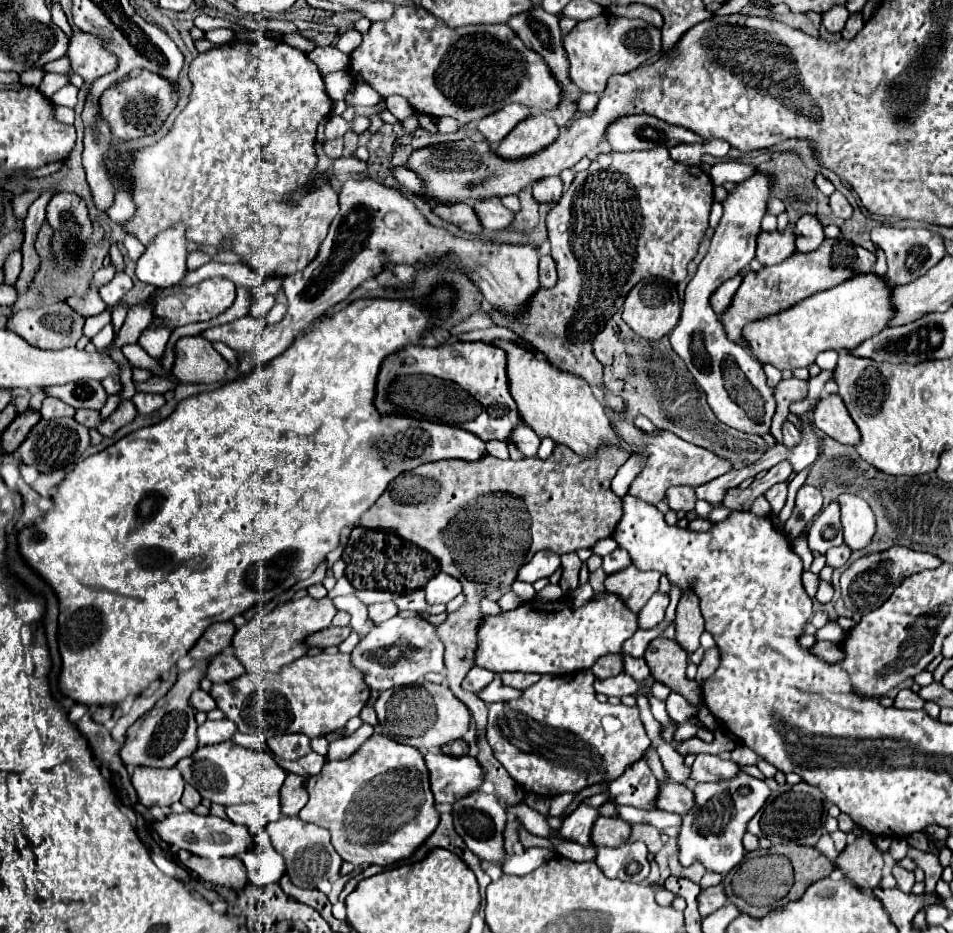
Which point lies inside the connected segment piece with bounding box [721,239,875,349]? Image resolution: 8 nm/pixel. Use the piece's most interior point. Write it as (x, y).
(762, 293)

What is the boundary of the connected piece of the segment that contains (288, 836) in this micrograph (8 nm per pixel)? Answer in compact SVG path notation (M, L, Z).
M283 815L279 821L269 823L267 831L269 831L271 843L277 849L277 853L281 853L285 857L287 875L291 877L291 881L297 887L315 889L319 879L323 879L323 877L329 879L329 877L339 873L339 867L341 867L343 859L333 849L331 841L329 841L329 831L327 829L323 829L319 825L313 825L313 823L305 823L299 817Z

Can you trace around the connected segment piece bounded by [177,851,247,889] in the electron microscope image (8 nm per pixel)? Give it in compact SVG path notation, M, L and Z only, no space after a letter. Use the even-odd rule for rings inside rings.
M179 851L177 861L199 875L203 881L211 881L215 885L225 885L233 889L241 889L247 883L247 869L237 857L225 857L219 861L205 859L199 855L191 855L189 851Z

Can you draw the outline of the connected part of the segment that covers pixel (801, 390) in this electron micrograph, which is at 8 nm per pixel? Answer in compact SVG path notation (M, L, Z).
M789 379L789 381L781 381L775 389L773 389L775 401L777 401L777 411L773 415L771 423L771 435L775 437L777 443L782 442L781 425L785 423L787 415L789 415L789 405L793 401L799 401L807 395L807 381L799 381L799 379Z

